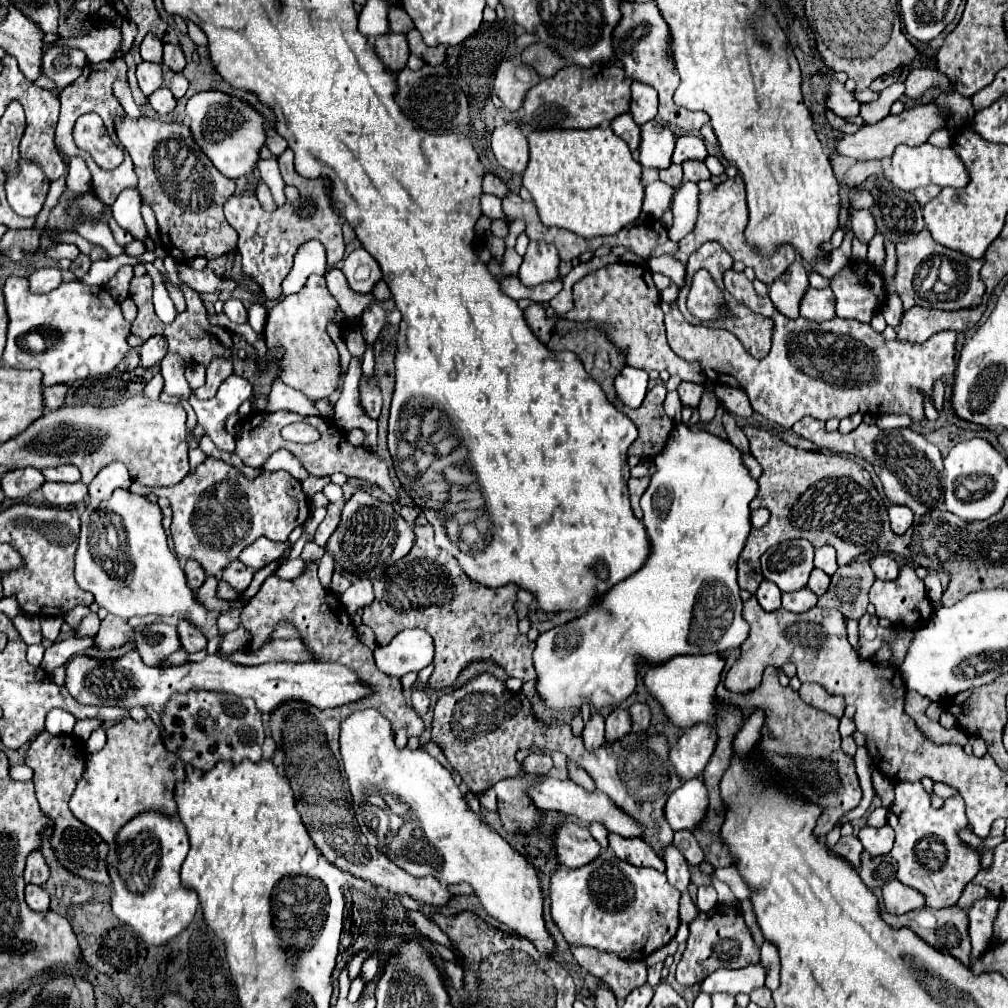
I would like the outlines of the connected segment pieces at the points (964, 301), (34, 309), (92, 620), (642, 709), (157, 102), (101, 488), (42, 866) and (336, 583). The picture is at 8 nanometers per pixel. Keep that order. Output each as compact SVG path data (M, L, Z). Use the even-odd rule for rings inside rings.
M923 229L915 239L897 243L897 271L891 279L885 279L887 295L913 295L919 307L955 311L961 307L973 307L981 303L985 285L979 279L979 269L983 259L971 259L959 251L951 251L935 243L927 229Z
M9 277L3 287L9 329L3 363L19 369L39 369L43 373L43 385L73 383L77 379L102 377L111 373L117 363L129 353L127 337L131 335L131 323L125 321L121 305L113 299L107 287L85 285L83 281L63 281L55 291L35 295L27 289L25 277ZM31 331L51 333L49 345L43 353L33 353L25 345L25 335Z
M89 613L85 619L83 619L83 623L81 623L81 627L77 629L77 635L95 635L97 631L99 631L99 615L97 613Z
M643 703L631 705L629 707L629 715L631 715L631 723L633 723L633 731L635 733L641 733L641 731L645 731L649 727L651 713L649 713L647 705L643 705Z
M159 87L155 93L151 93L149 103L151 103L151 107L153 107L157 113L165 115L165 113L173 111L173 107L175 107L175 103L177 103L177 101L175 101L175 97L173 97L173 93L171 93L169 89Z
M111 463L89 483L89 497L93 501L105 501L117 487L129 489L129 485L131 477L127 473L127 467L123 463Z
M33 851L27 857L23 875L25 875L25 883L33 883L33 885L41 885L49 879L49 867L47 867L47 863L39 851Z
M335 571L335 573L333 573L333 581L331 581L331 587L329 587L329 589L331 589L335 595L341 595L343 591L347 591L347 587L349 587L349 585L351 585L351 583L349 583L349 581L339 573L339 571Z

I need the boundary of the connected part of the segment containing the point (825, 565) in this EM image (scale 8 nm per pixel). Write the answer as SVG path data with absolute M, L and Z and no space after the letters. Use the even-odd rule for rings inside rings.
M829 545L815 549L815 567L821 569L821 571L825 571L827 575L833 575L837 571L837 567L839 567L835 555L837 555L835 549L829 547Z

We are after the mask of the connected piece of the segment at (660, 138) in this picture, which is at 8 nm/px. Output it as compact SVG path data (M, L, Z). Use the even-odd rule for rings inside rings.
M655 121L641 125L639 163L643 167L657 167L657 169L669 167L673 149L675 149L675 135L669 127L663 127Z

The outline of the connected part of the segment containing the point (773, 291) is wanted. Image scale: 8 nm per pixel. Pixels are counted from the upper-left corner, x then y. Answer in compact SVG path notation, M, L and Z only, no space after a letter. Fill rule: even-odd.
M795 259L791 267L771 283L769 287L769 297L777 311L781 311L789 319L799 317L799 303L803 295L809 289L809 275L807 269L803 267L801 259Z

